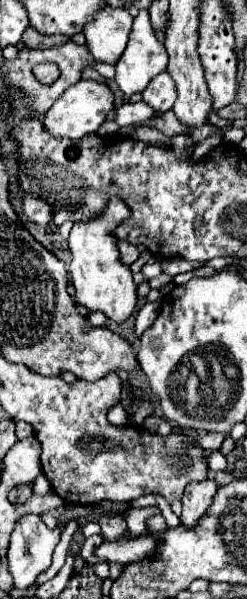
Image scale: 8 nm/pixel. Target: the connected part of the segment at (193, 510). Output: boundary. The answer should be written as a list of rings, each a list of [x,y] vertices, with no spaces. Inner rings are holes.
[[[205,478],[201,482],[191,482],[185,488],[185,494],[181,498],[183,502],[183,514],[181,514],[181,524],[193,526],[201,514],[209,508],[213,494],[217,492],[217,484],[213,478]]]

